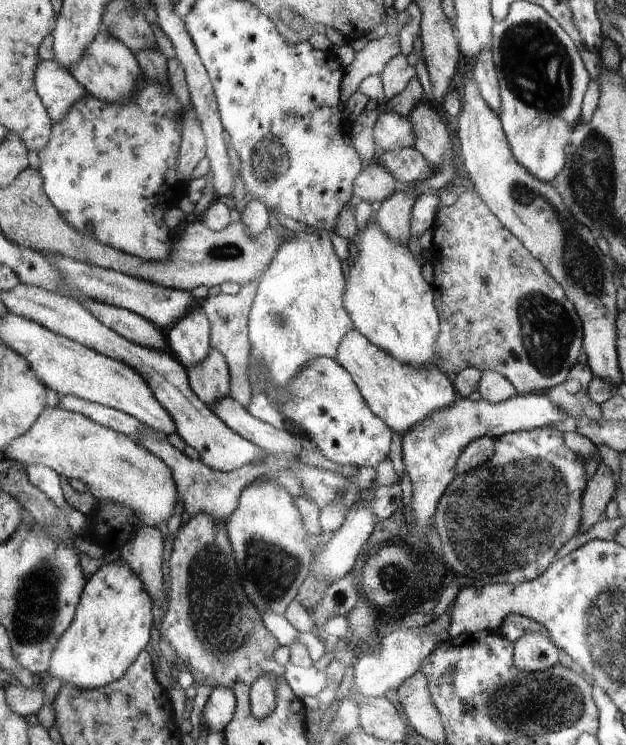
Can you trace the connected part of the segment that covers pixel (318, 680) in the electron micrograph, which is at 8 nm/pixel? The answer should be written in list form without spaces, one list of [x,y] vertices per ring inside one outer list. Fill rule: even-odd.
[[[290,662],[286,665],[284,676],[292,692],[302,700],[308,697],[316,697],[321,690],[327,687],[329,679],[325,670],[316,669],[314,665],[302,668],[294,666]]]

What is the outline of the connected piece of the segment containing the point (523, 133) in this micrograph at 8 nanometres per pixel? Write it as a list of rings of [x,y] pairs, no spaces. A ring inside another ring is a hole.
[[[530,1],[511,2],[503,21],[496,22],[495,44],[490,50],[495,64],[501,103],[497,113],[502,119],[512,154],[530,174],[552,183],[567,164],[567,146],[574,134],[574,126],[581,118],[582,98],[590,84],[590,76],[582,64],[582,58],[572,42],[573,38],[556,22],[555,18],[540,5]]]

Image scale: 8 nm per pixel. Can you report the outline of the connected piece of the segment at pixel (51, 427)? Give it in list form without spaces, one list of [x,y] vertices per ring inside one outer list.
[[[60,406],[47,408],[40,420],[24,436],[17,438],[4,455],[26,466],[44,464],[68,479],[82,480],[99,503],[107,499],[132,508],[146,527],[158,529],[167,524],[172,518],[172,506],[178,502],[178,484],[167,463],[132,437]]]

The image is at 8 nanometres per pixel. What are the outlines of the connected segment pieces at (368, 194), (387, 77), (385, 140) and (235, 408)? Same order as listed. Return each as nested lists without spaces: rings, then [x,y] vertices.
[[[379,161],[367,163],[362,173],[356,178],[354,193],[363,201],[384,202],[399,187],[393,177]]]
[[[404,55],[392,57],[380,74],[386,101],[400,94],[416,76],[415,66],[410,65]]]
[[[379,109],[377,121],[373,126],[373,141],[376,149],[398,150],[414,144],[414,128],[407,117]]]
[[[232,397],[220,400],[211,408],[233,431],[264,451],[270,454],[293,452],[296,455],[298,445],[293,435],[256,419]]]

